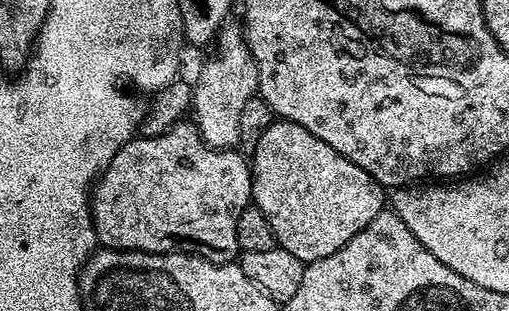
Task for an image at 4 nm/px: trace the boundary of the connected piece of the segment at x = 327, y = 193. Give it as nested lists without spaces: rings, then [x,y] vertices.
[[[273,120],[271,126],[260,138],[250,153],[252,171],[252,201],[270,219],[270,227],[274,227],[274,235],[279,248],[290,251],[305,263],[326,259],[326,255],[334,255],[358,231],[367,227],[377,215],[385,212],[385,190],[362,167],[346,159],[330,143],[318,139],[318,135],[310,135],[306,127],[293,121]]]

